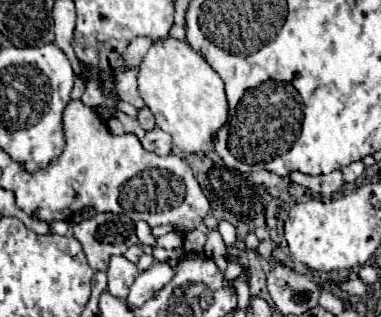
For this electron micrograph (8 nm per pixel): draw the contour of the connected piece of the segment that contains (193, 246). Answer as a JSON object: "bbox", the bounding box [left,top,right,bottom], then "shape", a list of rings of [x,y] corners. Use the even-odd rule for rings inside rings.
{"bbox":[183,229,207,253],"shape":[[[195,229],[195,231],[189,231],[189,233],[185,235],[185,239],[183,239],[183,245],[185,245],[185,249],[191,249],[191,251],[197,251],[197,253],[201,253],[201,251],[203,251],[203,245],[205,245],[205,239],[207,239],[205,231],[201,231],[201,229]]]}

